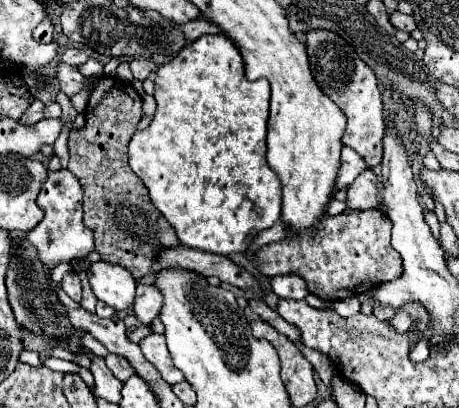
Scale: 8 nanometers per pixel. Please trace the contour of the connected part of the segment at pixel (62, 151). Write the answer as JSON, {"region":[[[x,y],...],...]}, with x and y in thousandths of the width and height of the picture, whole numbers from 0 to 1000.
{"region":[[[135,294],[135,319],[131,333],[115,355],[118,373],[129,385],[135,412],[146,412],[150,397],[150,370],[146,348],[153,321],[155,314],[150,304]]]}

